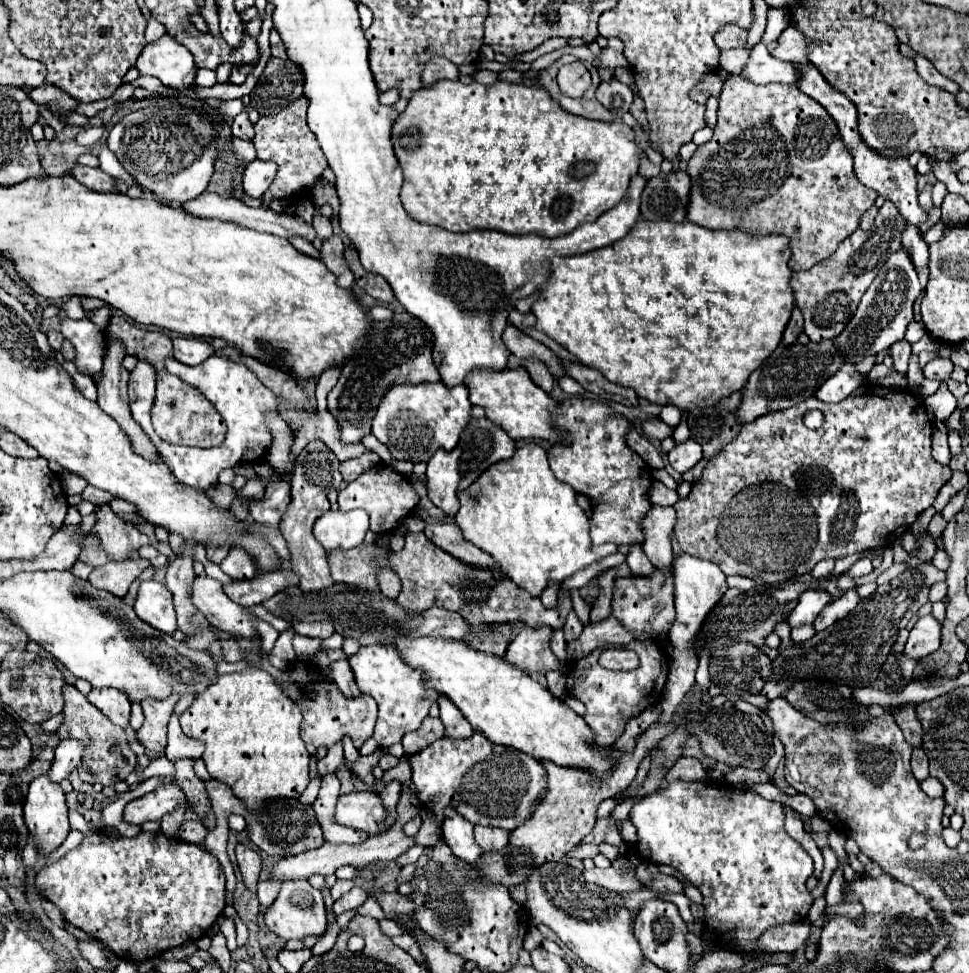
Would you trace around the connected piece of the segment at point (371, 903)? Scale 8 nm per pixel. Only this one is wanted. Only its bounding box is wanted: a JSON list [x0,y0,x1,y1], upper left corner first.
[363,896,386,919]

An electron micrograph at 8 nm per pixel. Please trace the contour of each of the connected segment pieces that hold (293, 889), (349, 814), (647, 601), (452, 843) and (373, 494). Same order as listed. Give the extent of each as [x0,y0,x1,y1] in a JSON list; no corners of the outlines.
[[264,879,326,939],[334,791,386,835],[612,571,674,631],[442,811,484,863],[338,465,418,533]]

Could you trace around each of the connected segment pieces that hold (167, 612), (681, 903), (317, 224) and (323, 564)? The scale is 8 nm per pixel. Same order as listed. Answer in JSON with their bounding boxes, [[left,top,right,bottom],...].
[[134,579,176,633],[660,893,694,923],[312,209,334,241],[280,441,342,589]]

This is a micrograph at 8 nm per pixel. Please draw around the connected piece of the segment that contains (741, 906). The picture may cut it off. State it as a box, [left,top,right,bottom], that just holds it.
[630,781,814,953]

